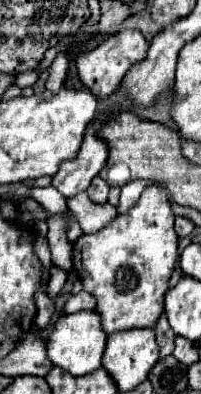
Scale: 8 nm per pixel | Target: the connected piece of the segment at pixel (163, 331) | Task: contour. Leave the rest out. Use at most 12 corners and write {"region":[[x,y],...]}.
{"region":[[163,314],[157,322],[155,340],[159,356],[167,358],[175,346],[175,334]]}

